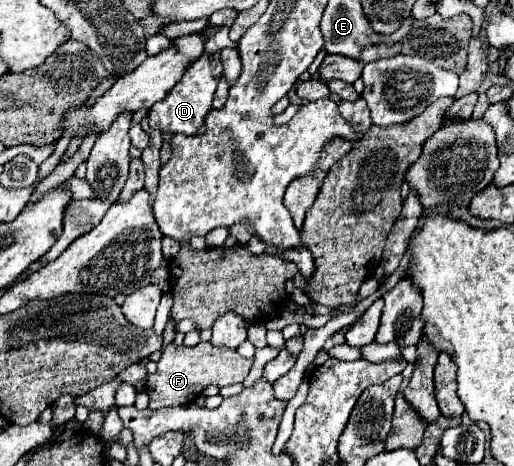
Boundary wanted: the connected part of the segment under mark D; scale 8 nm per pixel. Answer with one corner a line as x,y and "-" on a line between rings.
203,55
199,61
189,65
183,79
173,87
173,91
167,95
167,99
155,103
149,109
149,125
163,133
183,133
183,135
195,135
197,129
205,123
207,111
211,109
213,95
219,83
219,77
223,73
223,65
219,55

